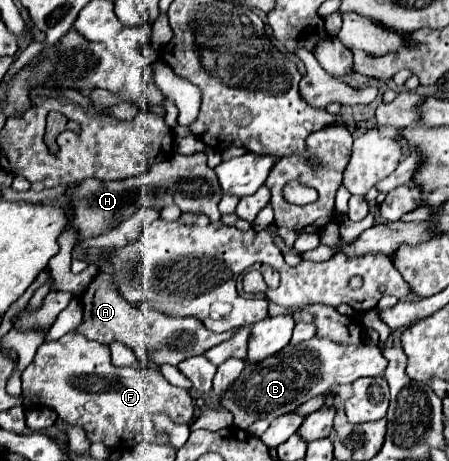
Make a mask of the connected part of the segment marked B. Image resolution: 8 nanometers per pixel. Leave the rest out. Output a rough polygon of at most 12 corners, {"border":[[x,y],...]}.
{"border":[[286,345],[246,365],[222,407],[248,429],[332,385],[382,377],[376,345]]}

